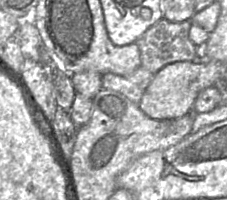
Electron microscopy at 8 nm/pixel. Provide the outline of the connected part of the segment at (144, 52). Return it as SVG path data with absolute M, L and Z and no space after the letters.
M165 18L150 27L135 43L140 49L141 66L156 74L168 64L192 61L196 45L189 39L191 20L170 22Z

